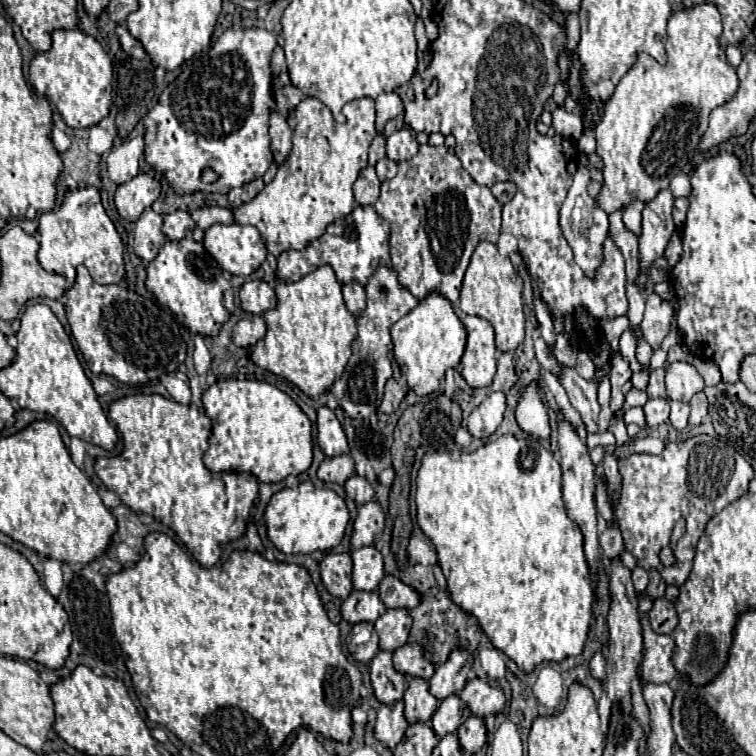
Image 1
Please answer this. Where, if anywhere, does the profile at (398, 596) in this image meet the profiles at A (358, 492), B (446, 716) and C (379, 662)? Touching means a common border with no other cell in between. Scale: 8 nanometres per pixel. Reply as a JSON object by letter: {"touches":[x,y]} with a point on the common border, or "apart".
{"A":"apart","B":"apart","C":"apart"}

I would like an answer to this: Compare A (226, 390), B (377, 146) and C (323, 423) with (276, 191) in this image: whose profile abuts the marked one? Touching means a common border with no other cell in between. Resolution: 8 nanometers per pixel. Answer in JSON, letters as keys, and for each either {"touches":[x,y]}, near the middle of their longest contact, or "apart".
{"A":"apart","B":{"touches":[368,149]},"C":"apart"}

